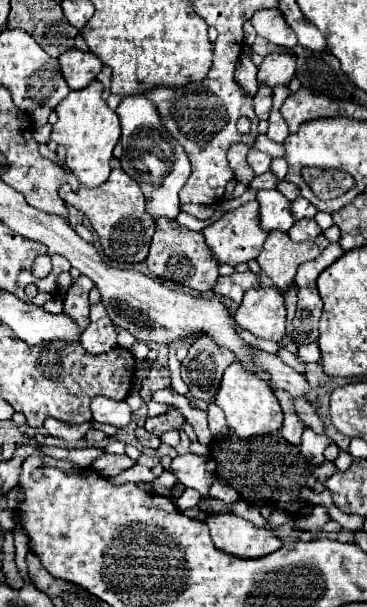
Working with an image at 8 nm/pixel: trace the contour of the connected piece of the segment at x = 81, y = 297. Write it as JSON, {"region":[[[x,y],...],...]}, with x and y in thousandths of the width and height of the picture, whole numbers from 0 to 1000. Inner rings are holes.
{"region":[[[232,453],[215,455],[183,478],[183,488],[177,488],[177,507],[172,514],[193,517],[199,527],[221,537],[221,540],[237,540],[243,534],[243,478],[253,474],[253,465]]]}

